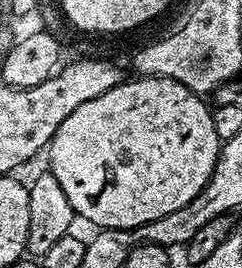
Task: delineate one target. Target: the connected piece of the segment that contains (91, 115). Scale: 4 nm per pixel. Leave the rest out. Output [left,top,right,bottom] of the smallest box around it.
[47,75,219,228]

